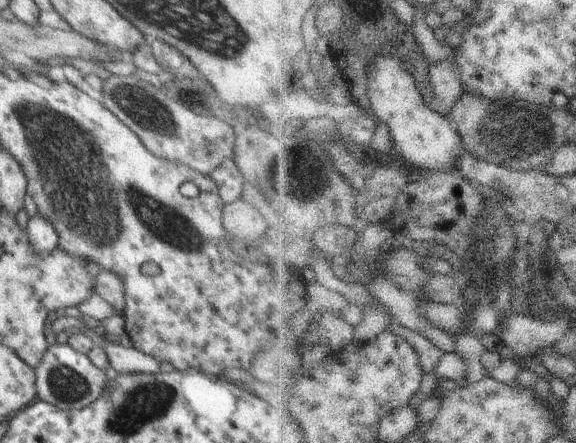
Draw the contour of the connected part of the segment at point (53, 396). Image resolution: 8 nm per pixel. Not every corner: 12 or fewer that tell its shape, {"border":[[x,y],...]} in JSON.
{"border":[[69,344],[34,368],[36,399],[80,410],[107,378]]}

